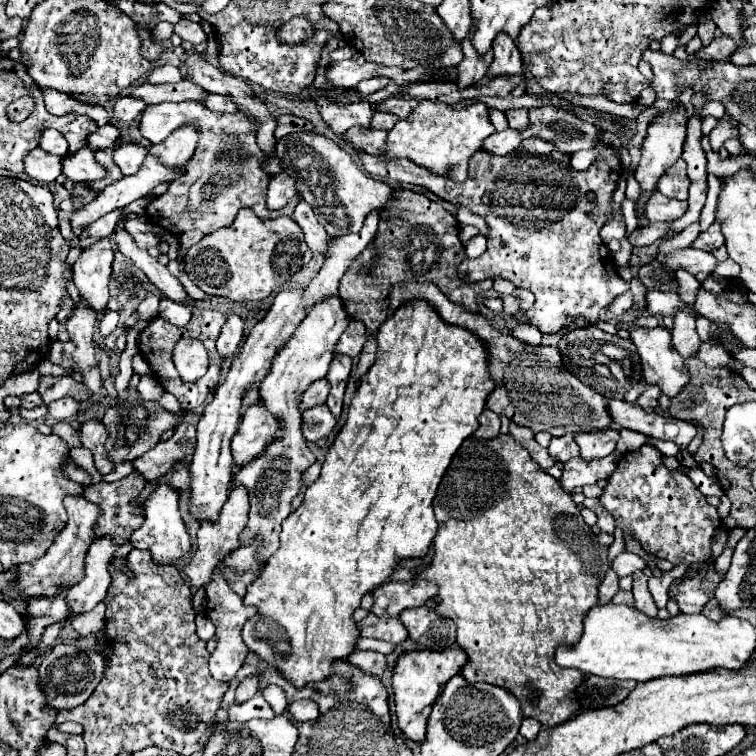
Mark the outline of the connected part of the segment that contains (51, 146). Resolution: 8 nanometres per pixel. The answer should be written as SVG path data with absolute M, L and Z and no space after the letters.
M45 128L39 134L39 148L43 148L45 152L53 152L57 156L65 156L69 146L67 146L67 140L61 136L61 132L53 128Z

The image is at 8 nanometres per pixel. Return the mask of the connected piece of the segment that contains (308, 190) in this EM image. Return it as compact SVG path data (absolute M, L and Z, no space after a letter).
M303 130L279 138L275 156L281 162L281 172L289 174L295 180L295 186L301 192L303 200L313 206L319 224L323 224L329 236L343 236L361 230L365 216L371 210L381 212L391 198L389 184L359 170L359 166L341 146L319 132Z

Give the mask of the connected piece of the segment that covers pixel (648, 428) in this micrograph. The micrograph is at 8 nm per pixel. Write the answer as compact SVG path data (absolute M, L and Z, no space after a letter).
M607 400L607 410L615 426L635 430L659 440L671 440L681 448L689 446L697 428L685 420L677 420L671 416L659 416L655 412L647 412L641 406L623 402L623 400Z

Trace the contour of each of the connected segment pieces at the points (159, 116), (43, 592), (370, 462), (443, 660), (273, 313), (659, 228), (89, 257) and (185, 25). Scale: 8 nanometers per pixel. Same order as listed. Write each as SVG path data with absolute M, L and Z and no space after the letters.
M189 100L189 102L165 102L165 104L147 106L141 114L139 130L143 138L155 144L163 142L163 138L167 138L175 128L181 128L185 124L197 126L201 138L189 162L189 170L177 180L173 180L165 194L149 202L147 218L155 226L165 228L173 234L183 234L189 230L211 234L217 228L229 226L243 206L253 208L255 214L261 218L277 218L293 214L293 208L301 200L299 194L293 196L289 204L283 206L281 210L267 208L265 200L271 176L263 168L263 162L269 160L271 156L265 154L255 142L261 122L249 120L241 110L237 110L235 114L221 114L221 112L211 112L201 102Z
M83 494L65 496L65 508L67 508L69 520L67 520L65 528L57 534L49 552L41 560L35 560L31 566L29 564L19 566L15 590L25 600L35 598L35 596L55 596L57 586L65 586L65 584L73 586L85 574L85 556L87 556L87 550L93 542L95 524L97 524L97 518L101 514L101 508L99 508L99 504L89 502Z
M409 300L403 306L399 306L397 312L385 324L381 324L381 328L377 332L377 346L379 346L377 348L377 360L369 368L369 372L361 378L361 384L359 384L357 392L353 394L349 414L347 414L347 422L337 432L333 444L329 446L329 450L325 454L321 476L311 486L307 486L301 506L297 510L293 510L283 520L279 550L269 558L261 576L253 584L247 586L247 594L243 598L245 604L257 606L261 618L267 618L267 620L249 620L245 624L243 638L245 638L247 648L253 650L255 654L259 654L261 660L279 668L285 674L285 678L289 678L297 688L303 688L307 682L325 680L327 676L333 674L331 662L337 660L337 658L347 658L349 652L353 652L353 646L355 646L355 640L359 638L359 632L357 632L357 626L355 626L355 620L351 618L351 614L359 608L363 594L375 590L381 582L387 582L393 566L401 558L421 558L421 556L427 554L427 550L429 550L429 546L431 546L431 542L437 534L437 520L435 520L431 502L435 498L441 476L447 470L447 466L449 466L453 454L457 452L457 448L461 446L461 442L479 428L477 418L485 410L487 396L495 388L495 382L493 382L491 372L489 372L489 350L487 350L485 342L467 328L447 324L439 316L439 312L425 300Z
M409 650L399 654L399 658L395 660L393 666L393 694L395 694L395 714L397 714L397 724L401 728L401 732L413 740L413 742L421 742L425 738L425 726L427 726L427 718L431 714L431 706L433 702L439 698L445 682L459 674L461 668L465 666L467 656L463 650Z
M285 288L277 292L273 306L269 308L267 316L251 330L245 338L245 346L239 348L237 358L233 358L231 368L227 370L225 382L215 390L211 402L205 406L201 420L197 424L197 446L191 462L191 514L197 520L215 520L227 500L229 482L233 478L233 456L231 456L231 438L239 426L239 408L241 398L251 384L259 384L269 374L273 358L279 350L285 348L293 332L297 330L299 322L307 314L305 306L305 288Z
M657 222L657 224L645 224L631 232L627 238L633 246L649 246L657 240L661 240L671 230L671 222Z
M99 240L83 248L83 254L73 264L73 282L81 298L95 314L103 314L109 300L109 278L113 264L113 246L109 240Z
M183 18L183 20L179 20L179 22L175 24L175 32L177 32L183 40L189 40L189 42L193 42L193 44L201 44L201 42L207 40L207 34L205 34L203 26L201 26L199 22L191 22L191 20L187 20L187 18Z

